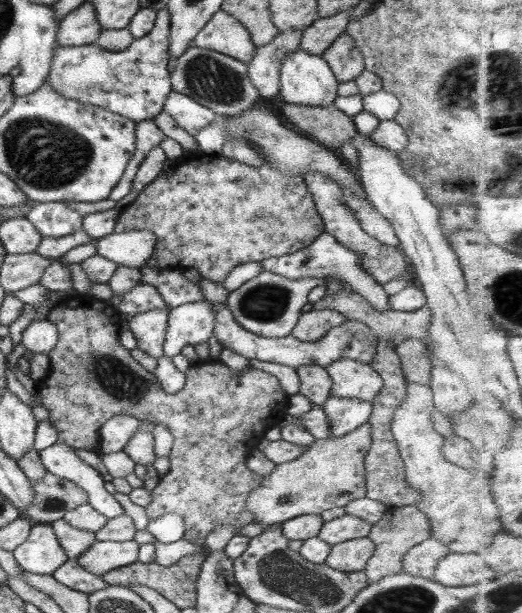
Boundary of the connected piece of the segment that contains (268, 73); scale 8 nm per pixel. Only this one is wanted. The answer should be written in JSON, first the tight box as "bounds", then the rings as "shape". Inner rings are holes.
{"bounds":[248,30,303,100],"shape":[[[303,30],[280,32],[271,43],[256,46],[253,59],[248,64],[248,74],[263,100],[280,93],[282,61],[288,53],[300,47]]]}

